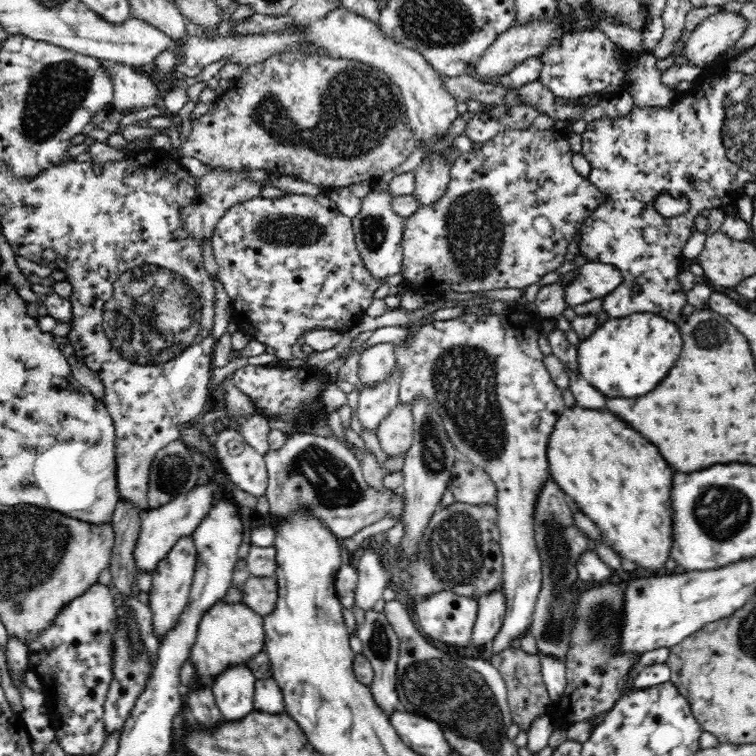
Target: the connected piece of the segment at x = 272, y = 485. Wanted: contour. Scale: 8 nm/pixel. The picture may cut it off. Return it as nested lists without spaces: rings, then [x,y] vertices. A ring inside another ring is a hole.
[[[296,432],[288,436],[280,449],[268,451],[264,456],[269,476],[265,495],[269,502],[268,512],[274,523],[303,508],[334,536],[344,539],[378,522],[388,513],[398,519],[402,514],[403,490],[399,487],[381,493],[376,491],[365,481],[359,460],[336,437]]]

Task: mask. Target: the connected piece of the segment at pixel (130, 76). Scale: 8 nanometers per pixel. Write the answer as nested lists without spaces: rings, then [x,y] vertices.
[[[106,61],[103,68],[113,84],[110,105],[121,112],[134,112],[149,106],[160,106],[164,91],[148,71],[138,72],[133,66]]]

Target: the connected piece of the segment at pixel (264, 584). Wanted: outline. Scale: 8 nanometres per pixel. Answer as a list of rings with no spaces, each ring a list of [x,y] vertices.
[[[250,576],[246,579],[242,592],[242,601],[256,614],[264,617],[274,610],[278,598],[278,585],[274,576]]]

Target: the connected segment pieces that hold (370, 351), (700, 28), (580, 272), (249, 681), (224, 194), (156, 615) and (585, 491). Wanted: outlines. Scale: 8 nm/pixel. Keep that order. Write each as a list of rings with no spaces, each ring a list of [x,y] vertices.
[[[394,343],[370,346],[361,352],[359,358],[359,379],[364,387],[371,387],[392,374],[396,365]]]
[[[725,9],[709,15],[684,40],[683,56],[689,66],[703,68],[721,55],[742,36],[745,18]]]
[[[592,261],[585,263],[577,270],[570,284],[564,286],[567,306],[574,307],[594,298],[604,298],[619,284],[622,284],[622,273],[613,264]]]
[[[247,665],[228,668],[211,688],[224,721],[240,721],[253,707],[256,678]]]
[[[209,168],[208,173],[197,180],[197,196],[194,202],[182,210],[182,225],[194,239],[201,244],[205,239],[211,239],[215,227],[222,216],[235,205],[257,198],[262,192],[262,188],[248,178],[248,168],[240,170],[228,170],[227,168]]]
[[[182,536],[172,548],[167,552],[166,556],[158,563],[158,566],[152,572],[152,586],[149,590],[148,605],[150,612],[152,612],[152,624],[154,625],[154,632],[156,638],[162,641],[162,636],[166,632],[170,632],[170,628],[174,628],[178,624],[178,618],[182,614],[186,604],[188,604],[191,586],[195,568],[197,567],[197,548],[194,544],[194,539],[191,536]]]
[[[568,407],[550,432],[548,440],[548,468],[555,483],[576,503],[601,530],[603,540],[626,560],[632,560],[642,570],[665,572],[664,564],[672,548],[672,470],[658,454],[658,448],[642,438],[636,430],[628,428],[606,408]]]

